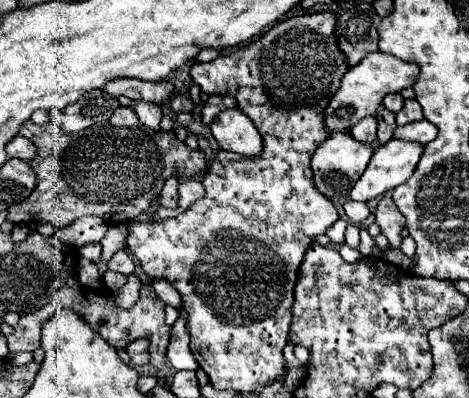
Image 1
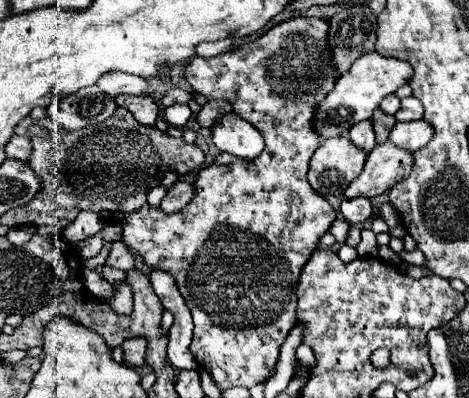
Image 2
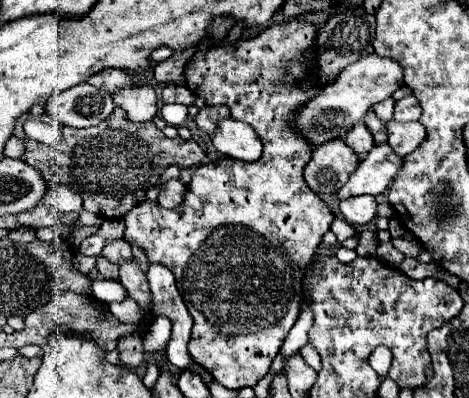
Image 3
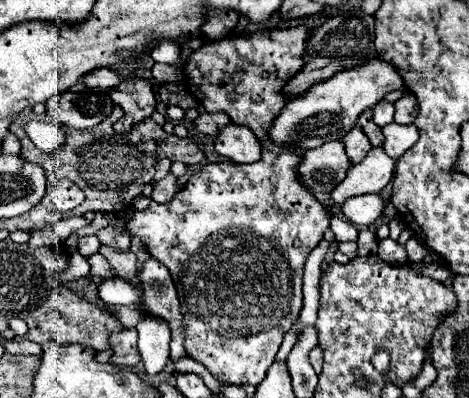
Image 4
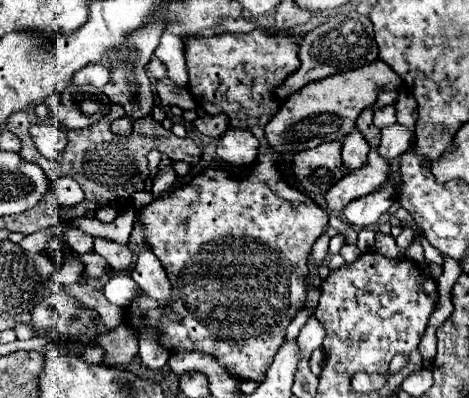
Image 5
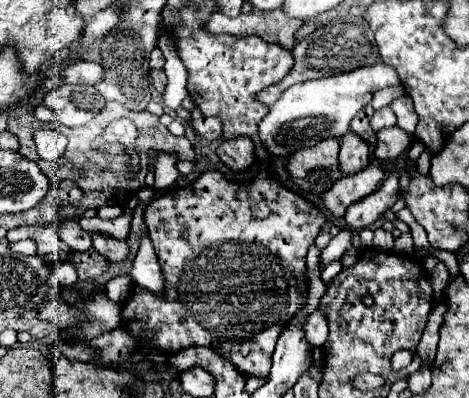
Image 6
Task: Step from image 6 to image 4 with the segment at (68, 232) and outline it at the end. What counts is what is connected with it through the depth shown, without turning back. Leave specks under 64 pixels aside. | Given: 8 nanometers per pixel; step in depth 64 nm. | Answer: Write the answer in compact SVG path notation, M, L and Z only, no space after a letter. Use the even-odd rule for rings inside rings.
M86 236L86 238L80 238L78 242L78 252L84 254L84 256L92 256L100 250L100 238L98 236Z

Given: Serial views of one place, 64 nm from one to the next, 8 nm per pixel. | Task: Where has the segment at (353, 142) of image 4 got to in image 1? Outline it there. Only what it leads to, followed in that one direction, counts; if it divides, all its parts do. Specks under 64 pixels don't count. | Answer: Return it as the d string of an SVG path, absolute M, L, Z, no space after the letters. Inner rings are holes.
M366 116L364 120L356 122L350 130L350 134L360 142L376 142L376 116Z

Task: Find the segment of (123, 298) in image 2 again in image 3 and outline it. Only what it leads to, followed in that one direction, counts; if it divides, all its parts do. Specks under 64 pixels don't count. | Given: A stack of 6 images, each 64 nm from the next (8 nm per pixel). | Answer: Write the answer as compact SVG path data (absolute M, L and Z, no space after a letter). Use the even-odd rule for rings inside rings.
M128 298L128 300L122 300L122 302L116 302L110 306L110 310L114 312L114 316L122 322L138 322L140 320L140 310L138 310L138 304Z

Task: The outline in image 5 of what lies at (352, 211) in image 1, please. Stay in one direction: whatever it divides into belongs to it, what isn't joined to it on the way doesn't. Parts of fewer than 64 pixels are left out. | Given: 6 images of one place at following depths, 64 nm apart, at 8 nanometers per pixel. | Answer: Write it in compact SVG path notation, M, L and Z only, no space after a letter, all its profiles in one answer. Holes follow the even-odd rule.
M386 186L378 192L372 192L368 196L362 196L362 198L356 198L352 202L348 202L342 210L344 214L344 220L362 230L374 222L378 222L378 218L390 208L390 204L396 200L396 192L392 186Z

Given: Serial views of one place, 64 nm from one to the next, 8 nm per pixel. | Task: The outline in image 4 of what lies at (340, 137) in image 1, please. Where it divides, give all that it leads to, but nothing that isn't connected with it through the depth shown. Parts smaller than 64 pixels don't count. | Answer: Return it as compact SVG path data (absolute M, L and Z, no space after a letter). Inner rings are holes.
M330 140L320 148L306 150L298 172L312 194L322 194L332 192L336 184L344 180L350 166L352 162L344 152L344 144L340 140Z

